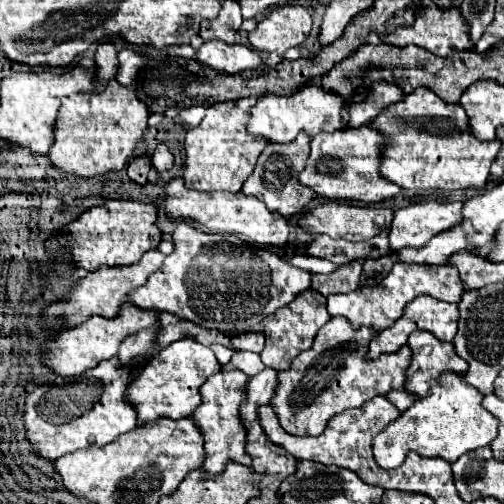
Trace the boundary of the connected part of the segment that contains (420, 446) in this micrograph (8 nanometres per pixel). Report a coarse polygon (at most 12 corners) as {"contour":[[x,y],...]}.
{"contour":[[441,373],[375,437],[377,465],[407,451],[453,463],[499,423],[465,375]]}

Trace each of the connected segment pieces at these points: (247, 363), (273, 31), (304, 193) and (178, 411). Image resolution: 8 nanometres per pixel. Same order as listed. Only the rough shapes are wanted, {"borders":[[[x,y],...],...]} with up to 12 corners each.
{"borders":[[[235,353],[223,371],[257,375],[265,369],[257,353]],[[307,7],[271,11],[249,33],[267,53],[301,45],[311,31]],[[311,137],[269,143],[243,193],[291,217],[315,193],[299,183]],[[197,341],[157,353],[129,383],[137,423],[189,417],[221,369]]]}

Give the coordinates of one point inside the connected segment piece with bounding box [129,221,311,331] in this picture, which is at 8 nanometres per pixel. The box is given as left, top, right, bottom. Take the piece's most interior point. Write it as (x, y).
(245, 285)

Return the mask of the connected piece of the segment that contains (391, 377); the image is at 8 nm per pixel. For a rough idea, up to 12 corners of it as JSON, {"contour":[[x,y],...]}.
{"contour":[[345,319],[279,373],[291,435],[405,387],[409,347],[367,359],[373,327]]}

